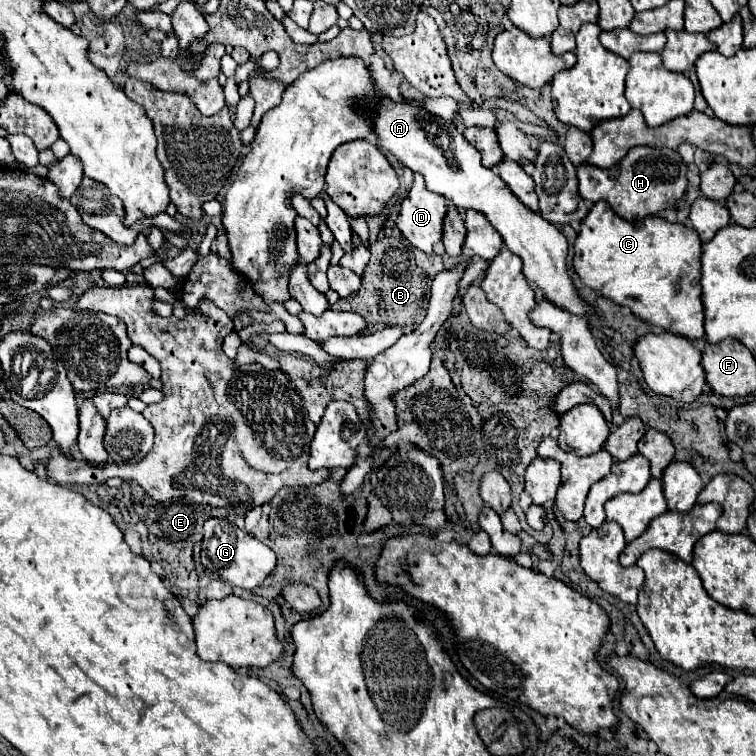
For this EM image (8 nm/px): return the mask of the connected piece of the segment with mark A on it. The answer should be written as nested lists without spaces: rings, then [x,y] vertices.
[[[388,97],[372,101],[376,101],[378,111],[378,117],[374,119],[374,131],[380,139],[380,147],[384,153],[392,153],[402,165],[410,167],[416,173],[422,173],[428,189],[450,199],[456,207],[482,211],[492,227],[502,235],[508,249],[522,257],[522,273],[528,281],[534,281],[534,285],[544,293],[546,299],[576,315],[594,313],[594,309],[578,297],[566,273],[566,237],[552,223],[544,221],[536,211],[520,205],[508,185],[504,185],[504,181],[496,177],[494,169],[480,165],[480,153],[462,137],[462,133],[450,121],[432,115],[424,107],[412,107],[406,101],[394,103]]]

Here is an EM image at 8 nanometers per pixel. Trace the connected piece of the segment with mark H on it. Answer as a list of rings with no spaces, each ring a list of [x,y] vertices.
[[[632,147],[628,155],[612,169],[582,163],[578,169],[580,195],[588,201],[608,201],[610,207],[626,221],[638,221],[648,215],[660,215],[666,207],[674,207],[686,191],[686,171],[680,155],[672,149]]]

